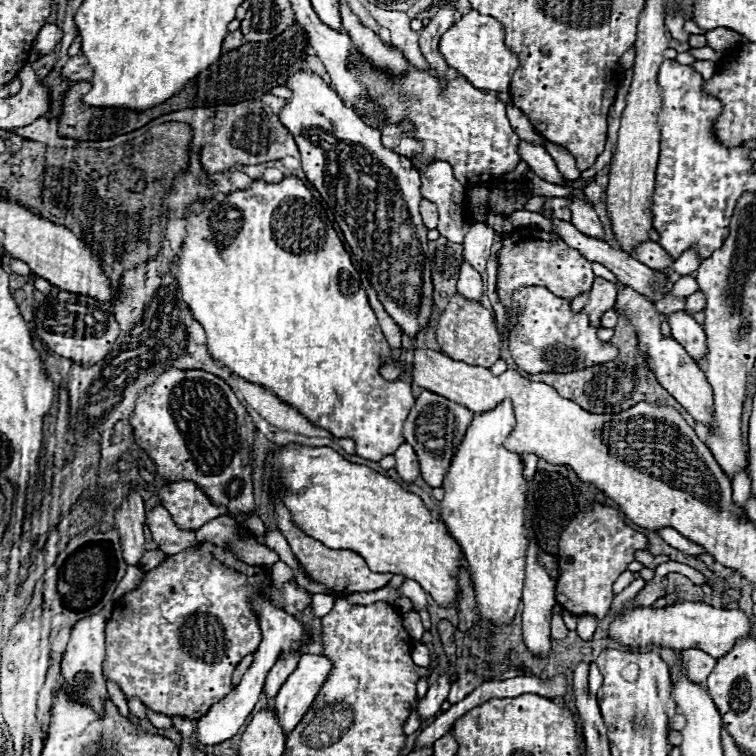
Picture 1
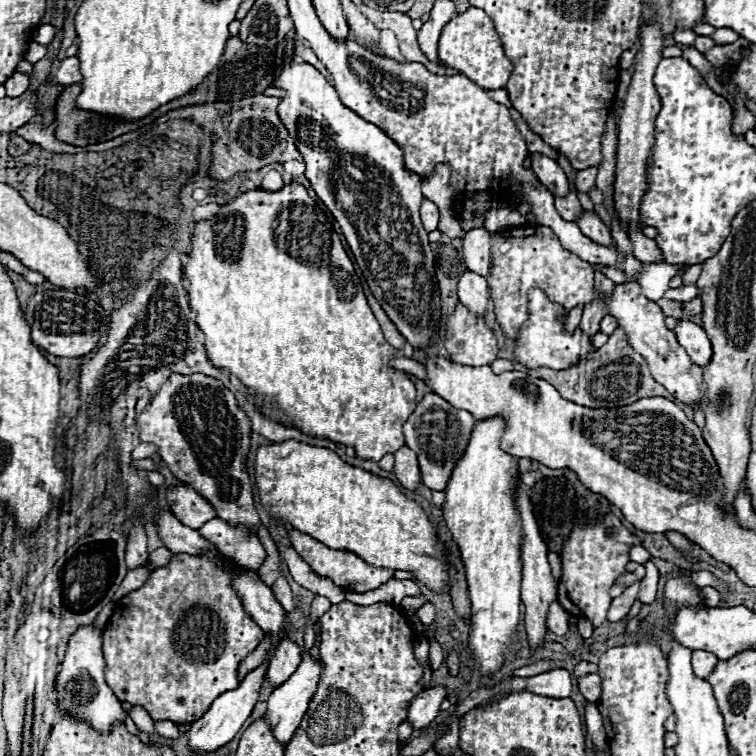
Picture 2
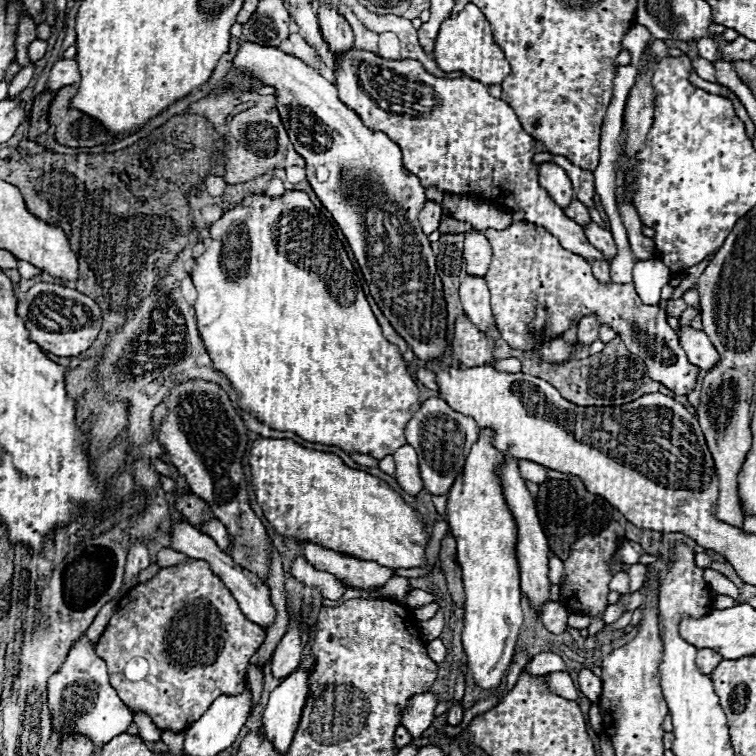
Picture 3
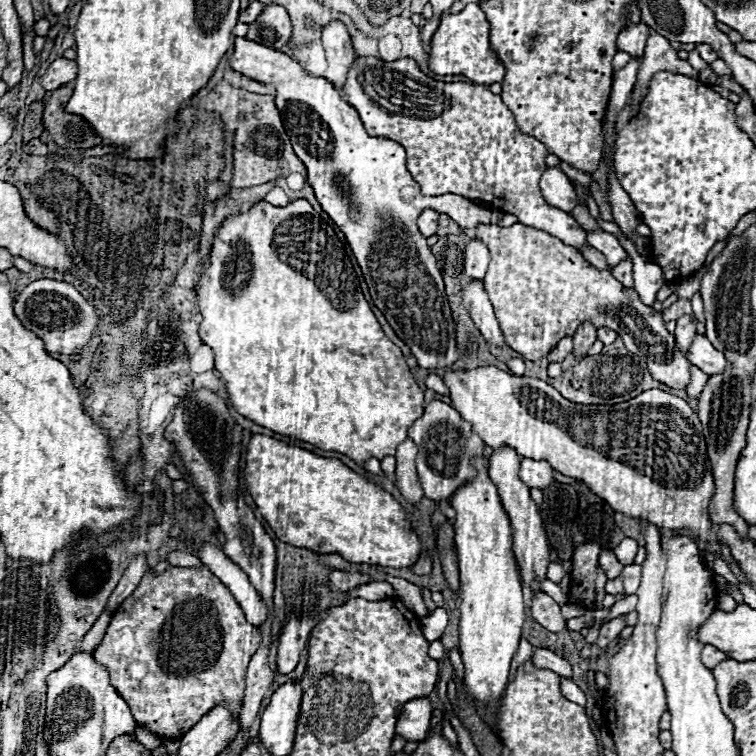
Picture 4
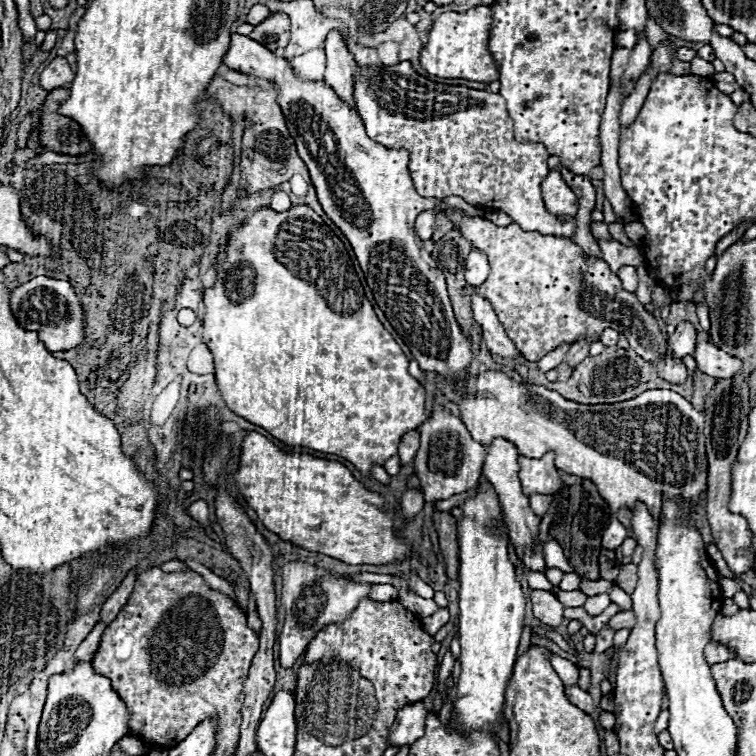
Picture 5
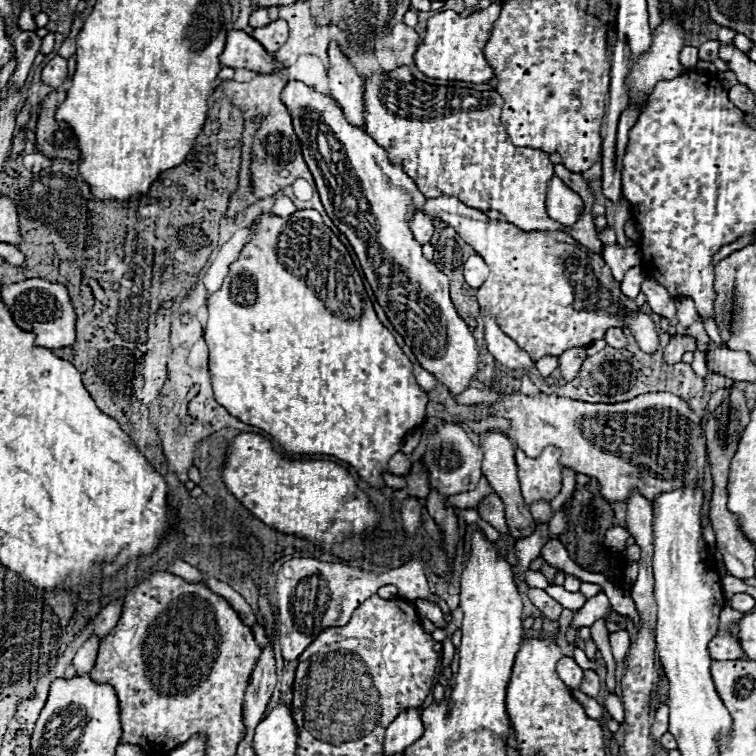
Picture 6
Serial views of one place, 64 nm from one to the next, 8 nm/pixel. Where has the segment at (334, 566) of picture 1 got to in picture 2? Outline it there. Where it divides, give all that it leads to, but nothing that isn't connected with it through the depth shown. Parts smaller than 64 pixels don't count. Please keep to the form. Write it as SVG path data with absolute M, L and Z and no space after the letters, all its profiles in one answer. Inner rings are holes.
M286 524L286 530L290 534L290 540L292 540L292 546L294 550L302 556L304 562L310 564L310 568L316 572L316 574L322 574L322 576L328 576L334 580L336 586L342 586L344 590L350 590L352 592L368 592L368 590L376 590L378 586L382 586L384 582L388 582L392 576L394 576L394 570L388 570L388 568L376 568L376 566L370 566L368 562L364 562L362 558L358 558L356 554L352 552L344 552L344 550L330 550L328 546L324 546L322 542L306 536L306 534L300 534L298 530L290 528Z

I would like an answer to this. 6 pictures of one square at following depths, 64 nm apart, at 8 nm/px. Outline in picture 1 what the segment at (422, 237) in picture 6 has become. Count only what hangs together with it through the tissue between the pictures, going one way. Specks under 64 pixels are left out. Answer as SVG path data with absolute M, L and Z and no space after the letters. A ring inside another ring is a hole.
M422 200L422 202L420 202L420 214L422 214L424 226L426 226L428 230L434 230L434 228L436 228L436 222L438 222L438 210L436 210L434 202Z

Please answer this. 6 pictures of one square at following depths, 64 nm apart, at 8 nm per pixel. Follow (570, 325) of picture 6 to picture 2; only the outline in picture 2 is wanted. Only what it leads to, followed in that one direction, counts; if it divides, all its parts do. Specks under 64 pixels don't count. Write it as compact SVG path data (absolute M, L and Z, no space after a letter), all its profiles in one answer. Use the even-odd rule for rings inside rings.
M538 224L508 228L500 234L492 232L492 264L488 286L492 292L494 314L504 336L510 340L518 338L520 328L528 318L528 292L532 288L542 290L548 300L560 304L566 314L576 306L586 308L588 304L602 298L602 294L596 294L594 288L592 264L564 250L554 232ZM636 282L616 284L614 292L608 296L608 316L614 316L618 326L626 332L628 344L648 362L652 378L666 386L666 390L676 396L678 400L686 404L700 404L704 396L704 380L702 380L702 368L690 362L686 356L686 350L678 344L674 330L666 328L664 324L664 312L658 304L646 300L640 292L640 286Z

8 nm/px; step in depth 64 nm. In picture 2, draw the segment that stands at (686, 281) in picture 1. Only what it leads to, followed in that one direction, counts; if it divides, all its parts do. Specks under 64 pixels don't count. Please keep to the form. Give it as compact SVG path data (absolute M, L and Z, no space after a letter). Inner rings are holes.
M694 284L690 286L682 286L682 288L668 288L664 298L670 298L670 300L678 300L678 302L690 302L698 296L698 288Z

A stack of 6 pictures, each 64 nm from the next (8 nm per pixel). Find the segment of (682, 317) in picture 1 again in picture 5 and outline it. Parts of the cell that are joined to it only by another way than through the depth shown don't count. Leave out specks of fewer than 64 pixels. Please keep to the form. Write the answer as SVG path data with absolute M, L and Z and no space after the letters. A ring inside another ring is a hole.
M702 342L696 346L696 352L692 354L698 362L700 370L714 378L734 378L742 370L742 360L736 356L730 356L728 352L716 348L710 342Z

